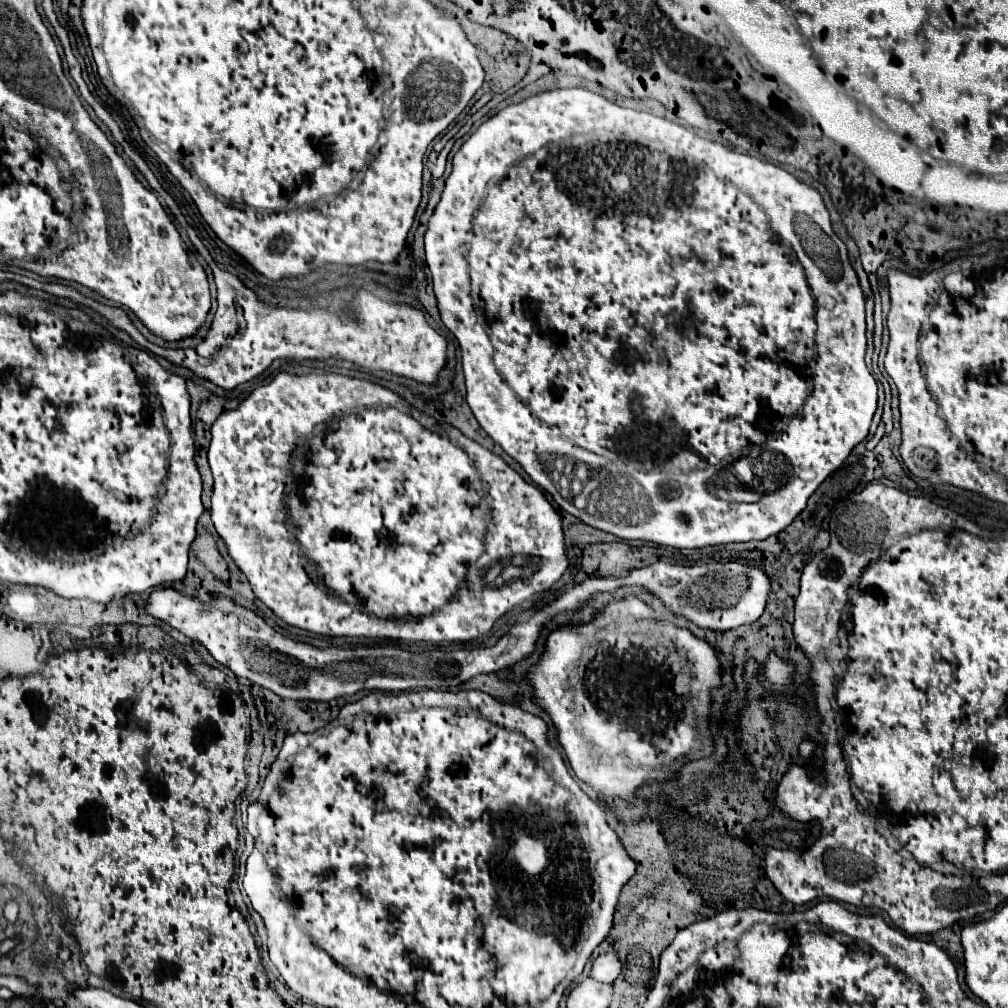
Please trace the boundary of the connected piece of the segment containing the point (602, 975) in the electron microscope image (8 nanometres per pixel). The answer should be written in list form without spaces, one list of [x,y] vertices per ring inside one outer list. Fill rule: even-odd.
[[[609,952],[609,954],[597,956],[593,970],[591,970],[591,976],[601,980],[601,982],[615,982],[617,976],[621,974],[621,970],[623,970],[623,962],[621,962],[619,954]]]

